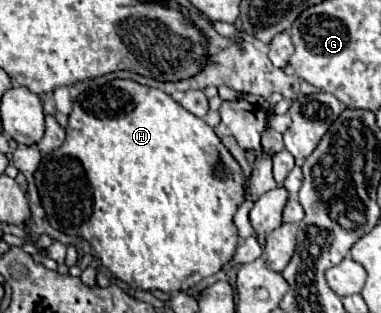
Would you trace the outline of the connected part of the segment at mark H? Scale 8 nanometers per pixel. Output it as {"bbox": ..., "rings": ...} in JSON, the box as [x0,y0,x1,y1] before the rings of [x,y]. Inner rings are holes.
{"bbox":[35,79,245,293],"rings":[[[115,79],[101,87],[87,89],[73,101],[73,109],[67,119],[65,131],[67,131],[65,143],[41,159],[41,165],[35,175],[35,185],[39,191],[41,205],[45,209],[49,225],[67,235],[83,237],[93,247],[93,251],[101,259],[103,267],[115,279],[131,285],[133,289],[141,289],[141,291],[163,291],[163,293],[187,291],[187,289],[195,287],[199,281],[219,273],[221,267],[231,261],[231,257],[237,249],[237,227],[233,223],[233,215],[235,215],[237,207],[245,201],[245,175],[243,175],[243,169],[239,167],[239,163],[227,151],[227,147],[215,135],[213,127],[209,127],[201,117],[195,117],[193,113],[183,109],[177,101],[173,101],[161,89],[145,87],[131,79]]]}

